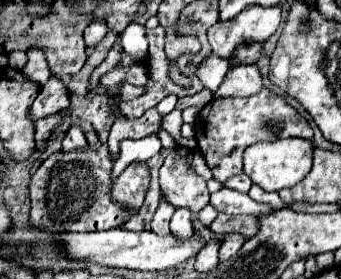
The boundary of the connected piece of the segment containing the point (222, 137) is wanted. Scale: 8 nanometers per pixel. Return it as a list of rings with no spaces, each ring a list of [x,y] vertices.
[[[266,88],[248,98],[214,98],[200,112],[194,128],[198,150],[206,158],[206,164],[218,182],[226,182],[242,172],[242,154],[256,142],[272,142],[278,136],[312,140],[310,124],[290,104],[286,104],[284,98],[268,92]]]

